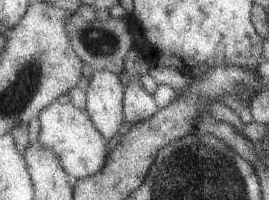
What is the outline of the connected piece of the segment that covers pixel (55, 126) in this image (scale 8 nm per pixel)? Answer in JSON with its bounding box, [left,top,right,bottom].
[38,101,109,181]

